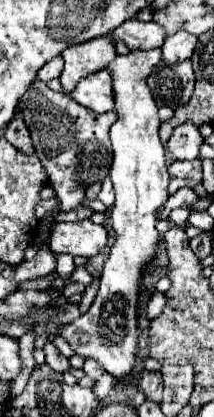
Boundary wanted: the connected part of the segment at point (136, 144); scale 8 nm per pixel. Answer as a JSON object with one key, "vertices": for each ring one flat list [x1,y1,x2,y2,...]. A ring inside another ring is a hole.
{"vertices":[[154,48,117,56,109,64,115,80,115,110,119,114,119,120,111,126,113,164,109,170,115,190,115,204,109,216,109,222,115,230,115,242,101,270,99,292,91,308,79,320,63,326,61,332,57,332,69,342,77,356,85,360,97,360,103,370,115,380,127,378,135,368,135,358,139,350,137,304,141,294,141,280,149,264,159,254,159,232,155,226,159,222,159,210,169,200,169,172,165,164,165,150,157,136,161,120,157,116,157,104,145,82,149,72,161,58,161,48]]}

